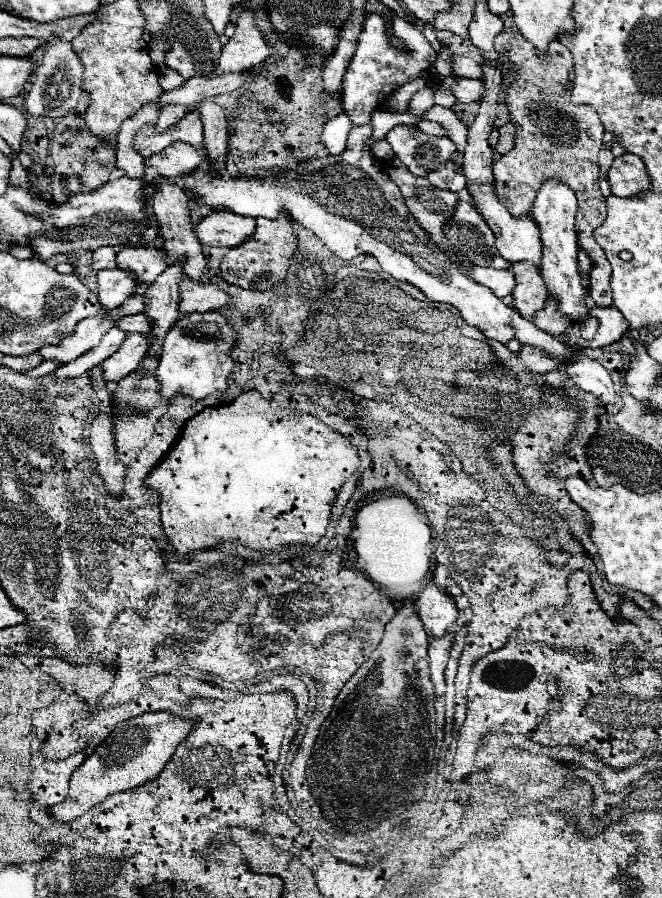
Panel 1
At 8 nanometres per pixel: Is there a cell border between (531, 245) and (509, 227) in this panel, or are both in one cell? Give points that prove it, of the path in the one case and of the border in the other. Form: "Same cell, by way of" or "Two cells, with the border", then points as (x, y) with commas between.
Same cell, by way of (521, 234)

